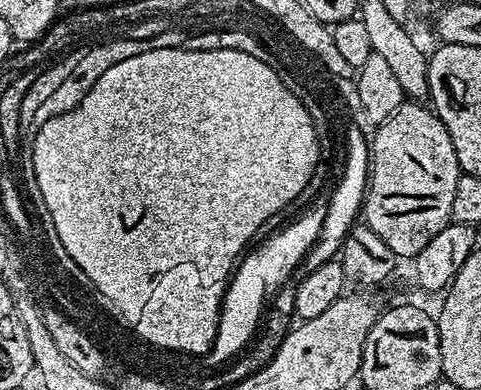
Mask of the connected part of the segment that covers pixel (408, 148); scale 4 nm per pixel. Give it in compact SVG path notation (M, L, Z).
M406 102L387 122L376 125L371 141L371 167L367 177L363 222L398 258L412 258L450 224L455 185L462 176L451 146L451 134L432 107Z

